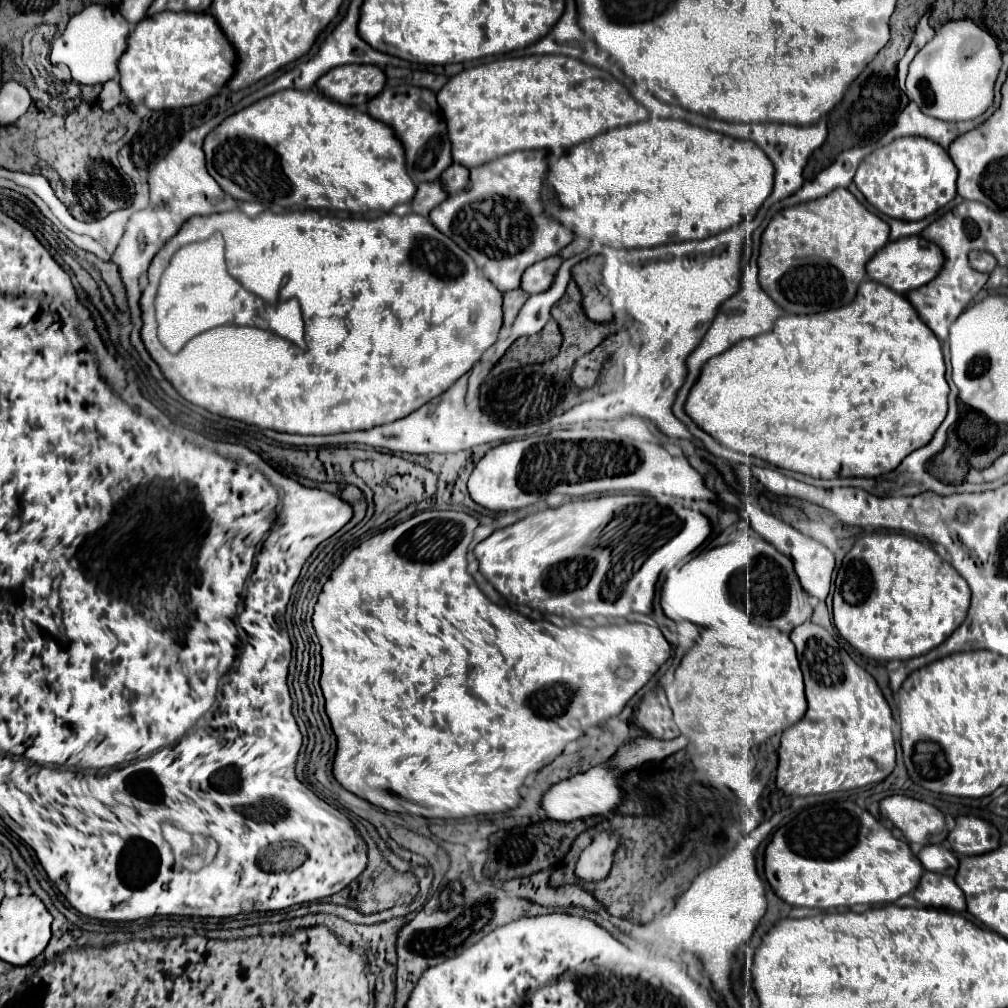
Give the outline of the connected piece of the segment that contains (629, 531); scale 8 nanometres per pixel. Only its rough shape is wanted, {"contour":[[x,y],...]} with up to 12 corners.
{"contour":[[641,494],[529,514],[475,546],[509,602],[651,614],[709,520]]}

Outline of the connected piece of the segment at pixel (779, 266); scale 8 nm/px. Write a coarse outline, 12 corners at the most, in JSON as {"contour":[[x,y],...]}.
{"contour":[[847,188],[777,212],[759,284],[789,314],[783,274],[827,258],[857,290],[889,226]]}

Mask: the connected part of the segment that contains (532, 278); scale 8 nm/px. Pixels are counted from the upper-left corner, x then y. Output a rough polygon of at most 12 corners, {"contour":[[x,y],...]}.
{"contour":[[551,256],[527,268],[521,288],[527,294],[545,292],[561,266]]}

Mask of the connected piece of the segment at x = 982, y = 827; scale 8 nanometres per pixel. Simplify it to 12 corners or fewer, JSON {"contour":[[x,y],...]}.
{"contour":[[959,816],[947,836],[959,854],[985,854],[999,832],[981,818]]}

